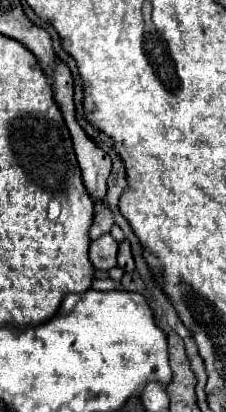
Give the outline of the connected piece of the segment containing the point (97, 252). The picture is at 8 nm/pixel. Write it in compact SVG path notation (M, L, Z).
M107 233L89 245L89 259L95 269L109 271L117 265L117 241Z

